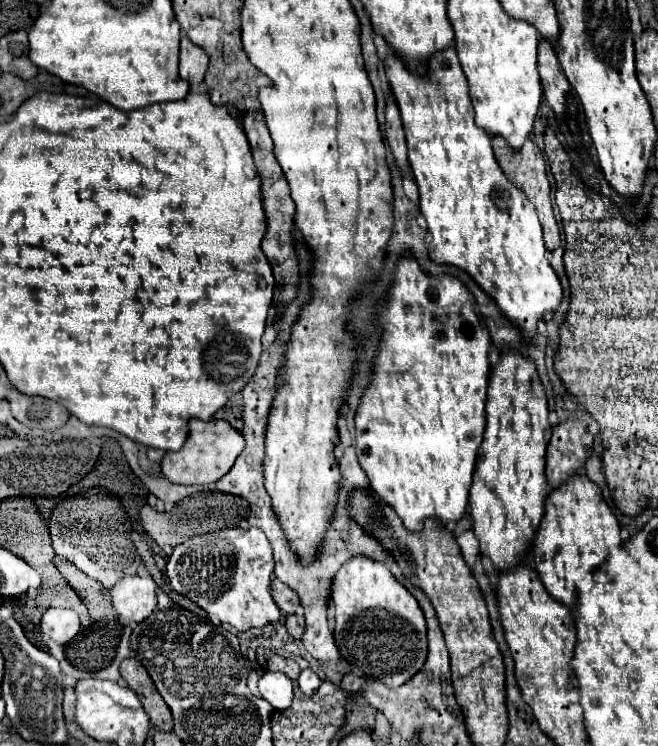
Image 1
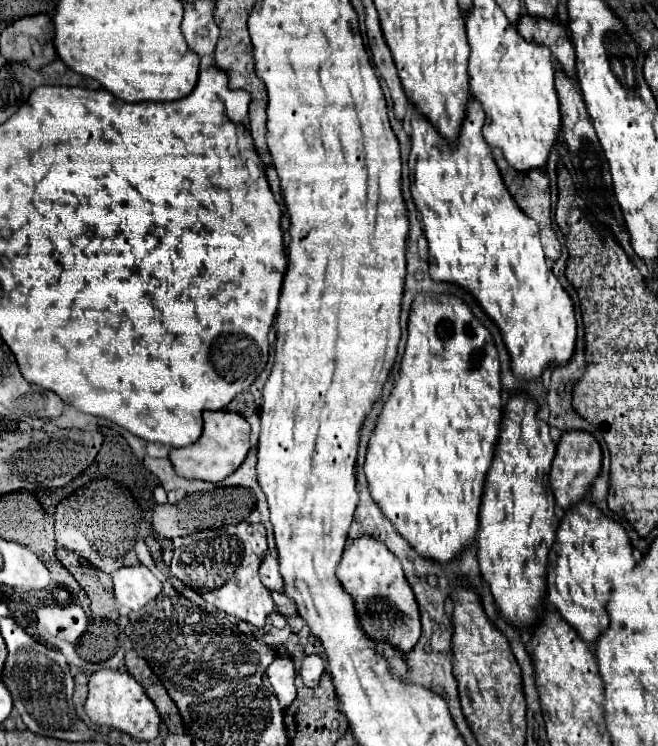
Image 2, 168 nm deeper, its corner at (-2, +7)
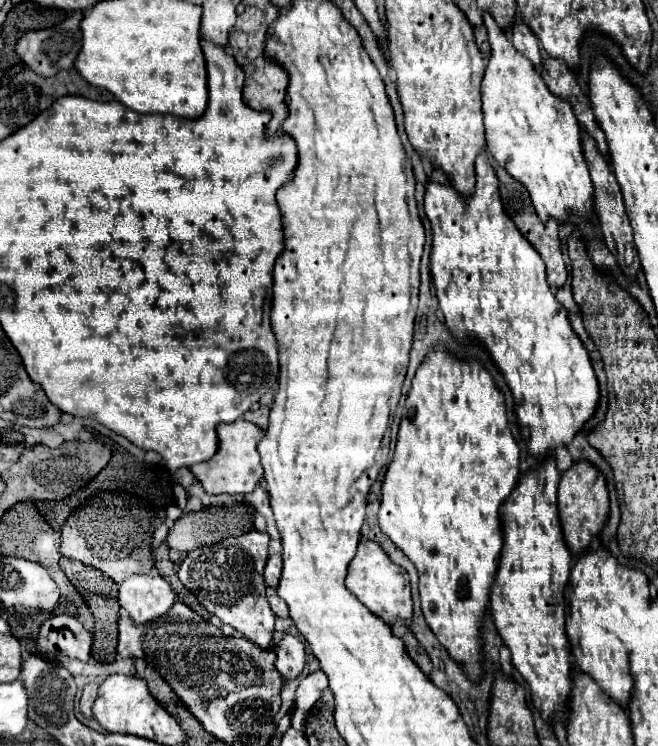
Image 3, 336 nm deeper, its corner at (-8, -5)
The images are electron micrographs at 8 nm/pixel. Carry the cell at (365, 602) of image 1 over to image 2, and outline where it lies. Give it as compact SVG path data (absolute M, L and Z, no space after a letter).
M360 536L344 548L344 556L336 570L338 580L346 588L346 592L354 598L360 624L364 632L374 640L388 640L398 646L404 654L414 648L420 636L420 612L414 600L412 588L404 578L402 566L398 558L372 536Z

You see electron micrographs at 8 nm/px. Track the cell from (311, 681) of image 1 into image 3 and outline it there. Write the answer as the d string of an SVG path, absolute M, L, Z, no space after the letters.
M322 670L308 674L298 690L296 690L296 712L292 714L292 726L296 730L304 730L306 724L306 714L314 706L314 702L322 696L322 692L328 688L328 678Z

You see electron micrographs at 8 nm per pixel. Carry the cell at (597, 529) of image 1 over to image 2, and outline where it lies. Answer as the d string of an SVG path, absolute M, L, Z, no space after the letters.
M578 504L574 512L566 512L558 528L556 544L550 552L548 564L548 602L556 606L558 614L576 628L578 636L594 646L602 630L610 626L606 604L614 590L614 578L636 566L632 546L624 528L606 518L594 504Z

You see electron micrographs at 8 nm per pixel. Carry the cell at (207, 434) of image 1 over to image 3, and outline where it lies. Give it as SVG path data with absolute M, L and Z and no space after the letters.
M236 420L232 424L218 424L218 450L208 462L200 462L190 466L190 472L202 484L208 494L246 494L252 492L254 486L262 478L262 464L260 454L256 450L264 432L246 420Z

